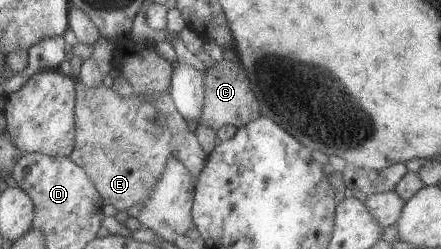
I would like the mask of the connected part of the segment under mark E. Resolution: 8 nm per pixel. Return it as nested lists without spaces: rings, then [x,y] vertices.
[[[78,79],[74,82],[74,90],[74,148],[68,158],[91,178],[104,205],[127,211],[133,204],[146,200],[163,173],[167,156],[175,150],[173,134],[164,122],[157,124],[155,116],[158,112],[154,106],[134,95],[120,98],[103,84],[89,89]]]

